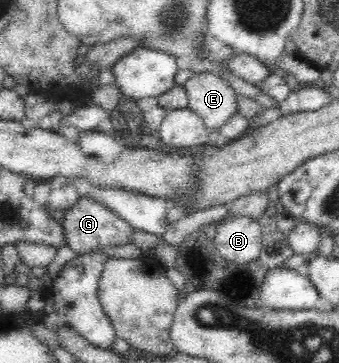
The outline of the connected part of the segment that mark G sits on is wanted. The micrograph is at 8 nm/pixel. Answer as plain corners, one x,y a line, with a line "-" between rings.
82,193
77,203
69,211
65,211
65,216
60,226
64,231
66,246
76,255
93,253
93,251
99,251
100,248
105,247
133,244
131,236
136,231
127,221
123,221
123,218
109,210
109,207

